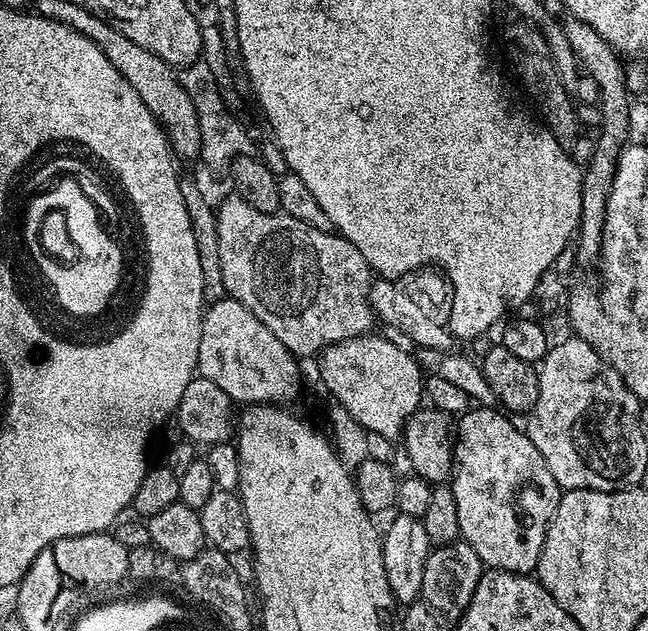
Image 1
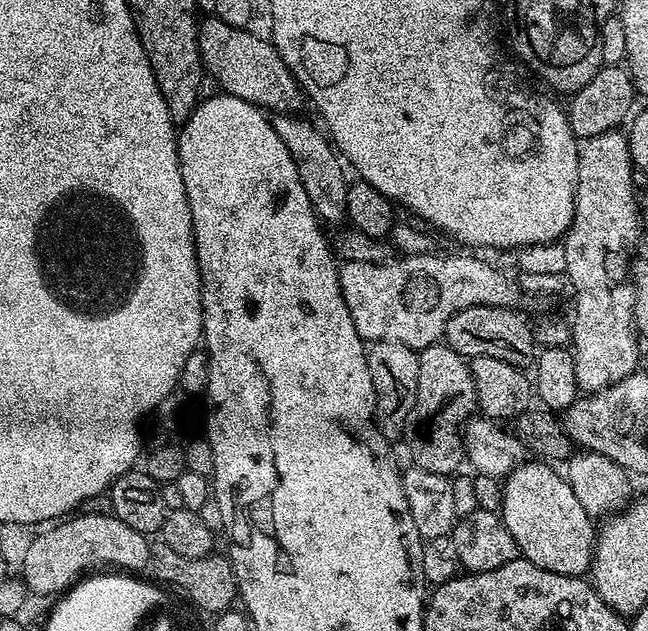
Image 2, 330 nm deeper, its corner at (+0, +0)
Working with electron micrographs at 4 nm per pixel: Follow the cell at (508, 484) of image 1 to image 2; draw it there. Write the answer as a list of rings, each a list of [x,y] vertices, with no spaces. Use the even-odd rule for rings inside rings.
[[[532,463],[536,464],[517,465],[503,477],[498,515],[506,530],[510,530],[510,538],[514,538],[523,559],[554,574],[583,577],[591,569],[592,547],[596,544],[593,517],[578,502],[567,479],[552,469],[555,467],[551,463]]]

